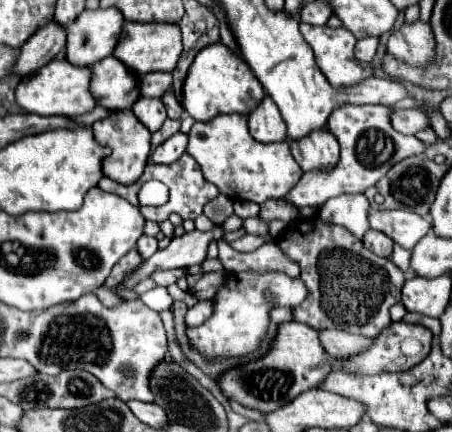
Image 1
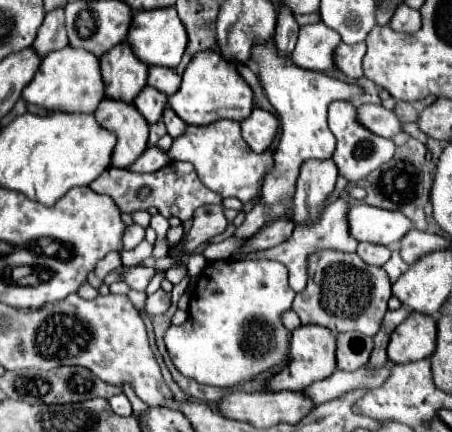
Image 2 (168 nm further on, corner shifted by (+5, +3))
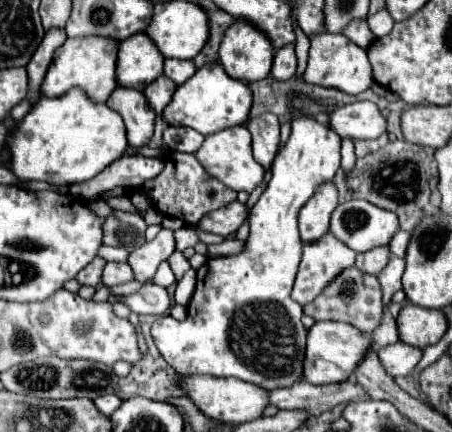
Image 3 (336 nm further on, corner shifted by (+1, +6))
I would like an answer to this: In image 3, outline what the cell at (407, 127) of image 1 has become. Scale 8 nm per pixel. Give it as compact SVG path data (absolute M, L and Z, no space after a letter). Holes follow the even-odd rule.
M356 101L338 107L330 113L328 121L340 137L378 139L382 133L386 133L386 119L380 115L378 105L372 101Z

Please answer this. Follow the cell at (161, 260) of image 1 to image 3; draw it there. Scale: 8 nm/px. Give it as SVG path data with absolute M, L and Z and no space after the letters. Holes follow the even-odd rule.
M232 201L230 205L216 209L214 213L208 213L202 221L200 221L200 229L228 237L232 233L238 231L238 227L248 219L248 207L240 201Z

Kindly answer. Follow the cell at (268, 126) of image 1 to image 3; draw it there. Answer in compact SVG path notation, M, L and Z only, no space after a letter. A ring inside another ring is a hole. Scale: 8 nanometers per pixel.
M264 113L248 121L248 131L252 133L254 159L268 171L280 145L280 123L272 113Z

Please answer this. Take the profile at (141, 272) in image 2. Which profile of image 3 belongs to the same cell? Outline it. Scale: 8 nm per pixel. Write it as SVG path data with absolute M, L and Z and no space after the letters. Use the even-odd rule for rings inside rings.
M106 263L102 271L102 285L118 285L134 279L134 273L130 273L130 265L126 263Z

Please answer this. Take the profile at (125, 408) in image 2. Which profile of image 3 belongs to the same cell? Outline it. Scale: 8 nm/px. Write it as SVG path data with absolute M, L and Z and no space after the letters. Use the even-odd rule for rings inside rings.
M102 395L102 397L94 399L94 405L96 405L104 415L114 413L114 409L118 409L120 403L122 403L122 401L120 401L118 397L110 397L110 395Z

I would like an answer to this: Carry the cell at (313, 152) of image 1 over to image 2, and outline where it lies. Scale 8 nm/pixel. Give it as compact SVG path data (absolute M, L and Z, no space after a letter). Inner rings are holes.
M306 160L300 166L294 194L294 222L306 224L316 220L324 208L324 200L334 190L338 170L334 160Z

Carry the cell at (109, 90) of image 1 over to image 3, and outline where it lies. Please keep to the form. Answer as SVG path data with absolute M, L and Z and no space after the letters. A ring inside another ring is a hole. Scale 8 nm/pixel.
M146 33L132 35L120 43L116 77L118 85L142 91L150 81L164 73L164 57L154 49Z

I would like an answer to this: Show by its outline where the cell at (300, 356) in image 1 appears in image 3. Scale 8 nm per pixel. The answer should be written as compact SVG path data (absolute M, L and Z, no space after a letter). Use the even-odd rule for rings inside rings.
M320 321L308 331L308 347L304 361L304 381L314 385L332 385L350 379L366 351L370 351L372 341L362 331L348 323L338 321Z

